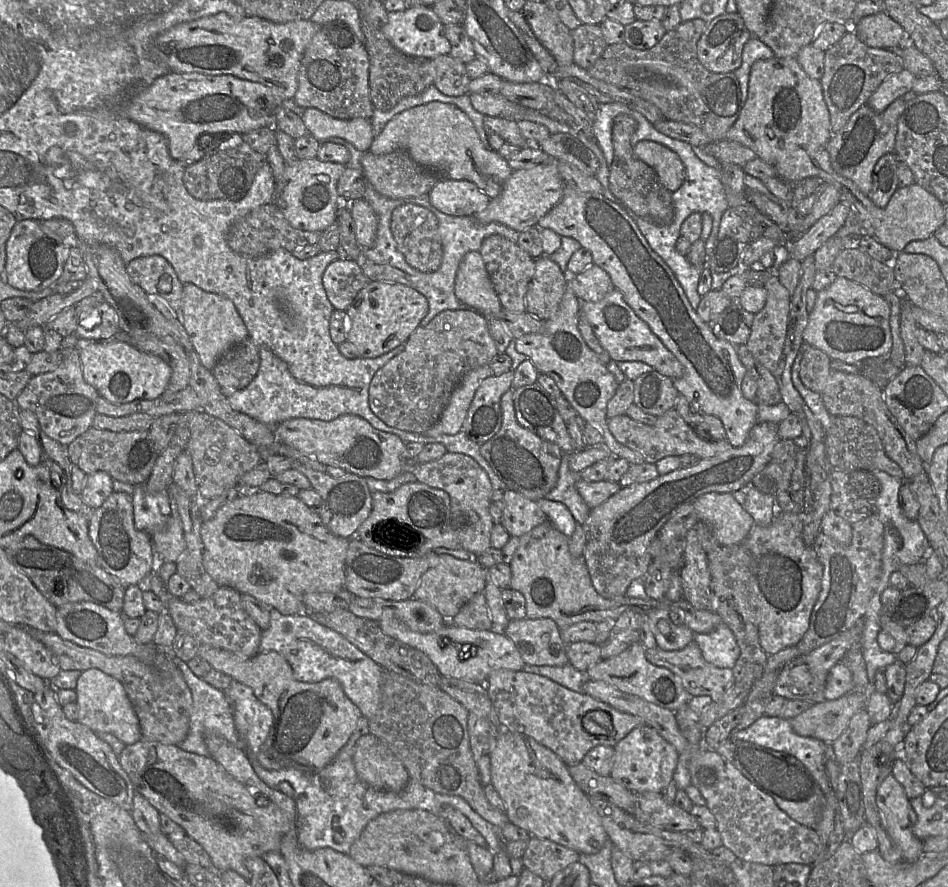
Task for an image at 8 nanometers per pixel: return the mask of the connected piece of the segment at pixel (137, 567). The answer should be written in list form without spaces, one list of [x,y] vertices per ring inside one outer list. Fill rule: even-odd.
[[[113,492],[89,517],[89,537],[97,550],[97,564],[124,586],[145,586],[146,577],[157,565],[151,535],[138,530],[134,523],[132,495]]]

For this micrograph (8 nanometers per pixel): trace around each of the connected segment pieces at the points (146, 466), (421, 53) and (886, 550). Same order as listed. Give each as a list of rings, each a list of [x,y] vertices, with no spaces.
[[[90,427],[67,445],[72,464],[77,465],[87,475],[96,471],[108,473],[113,480],[132,485],[144,484],[160,454],[149,430],[115,432]]]
[[[409,6],[403,11],[389,12],[388,21],[381,32],[395,48],[412,57],[434,59],[451,51],[451,44],[444,33],[444,24],[428,6]]]
[[[873,470],[872,473],[881,485],[880,493],[873,501],[875,512],[884,525],[881,582],[883,576],[890,576],[891,573],[898,570],[901,565],[915,564],[923,561],[931,548],[918,520],[908,519],[901,509],[899,504],[899,490],[903,480],[880,470]]]

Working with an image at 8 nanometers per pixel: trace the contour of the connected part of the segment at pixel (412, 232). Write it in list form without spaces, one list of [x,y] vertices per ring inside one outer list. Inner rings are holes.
[[[413,203],[399,205],[392,212],[390,227],[397,249],[411,267],[421,272],[434,272],[439,268],[442,244],[437,218],[429,209]]]

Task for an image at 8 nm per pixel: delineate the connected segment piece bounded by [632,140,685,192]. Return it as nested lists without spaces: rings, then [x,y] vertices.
[[[642,140],[633,147],[635,155],[653,168],[661,184],[671,192],[678,190],[685,179],[685,167],[677,153],[650,140]]]

